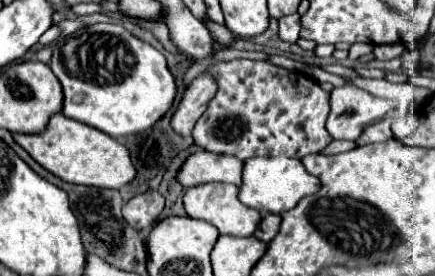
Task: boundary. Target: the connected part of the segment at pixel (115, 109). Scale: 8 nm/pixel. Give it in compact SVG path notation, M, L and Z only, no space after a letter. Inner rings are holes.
M118 23L78 29L60 47L54 47L50 67L64 89L62 113L114 139L154 127L174 105L178 91L166 57Z

